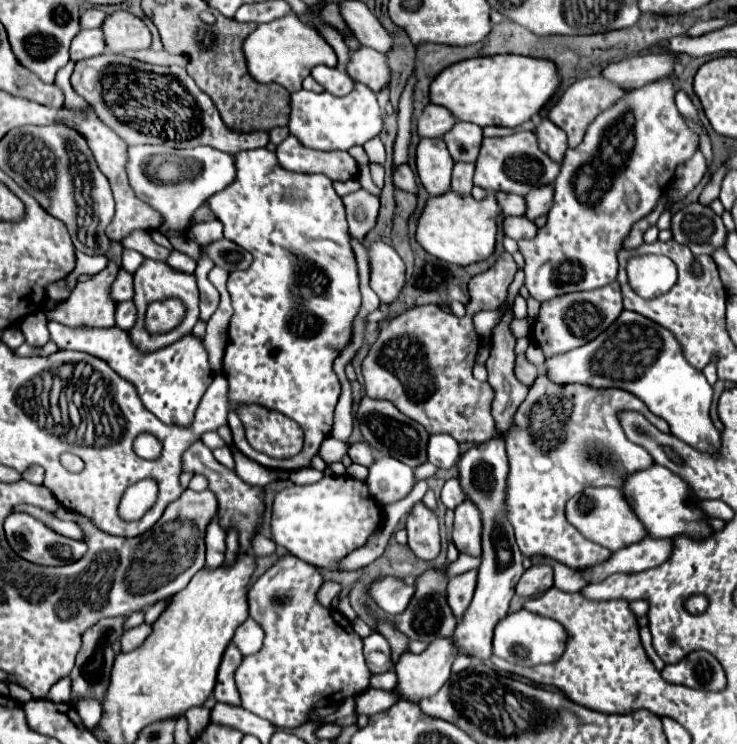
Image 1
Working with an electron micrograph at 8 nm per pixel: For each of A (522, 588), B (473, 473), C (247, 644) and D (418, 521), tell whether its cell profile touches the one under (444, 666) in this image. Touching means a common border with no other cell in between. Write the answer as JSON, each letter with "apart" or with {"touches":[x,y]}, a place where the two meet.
{"A":"apart","B":{"touches":[456,644]},"C":"apart","D":"apart"}

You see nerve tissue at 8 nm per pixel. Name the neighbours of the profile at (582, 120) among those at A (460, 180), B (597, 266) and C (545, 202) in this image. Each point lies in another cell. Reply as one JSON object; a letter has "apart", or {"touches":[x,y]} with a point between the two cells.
{"A":"apart","B":{"touches":[598,116]},"C":"apart"}

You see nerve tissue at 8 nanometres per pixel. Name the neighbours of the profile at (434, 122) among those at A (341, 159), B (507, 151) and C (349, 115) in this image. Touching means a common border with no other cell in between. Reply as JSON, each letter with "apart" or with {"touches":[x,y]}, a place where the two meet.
{"A":"apart","B":"apart","C":"apart"}

